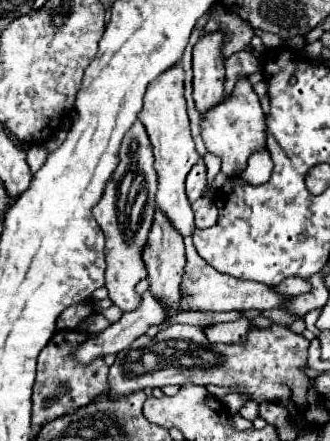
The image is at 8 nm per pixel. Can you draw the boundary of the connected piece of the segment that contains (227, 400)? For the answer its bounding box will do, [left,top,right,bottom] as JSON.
[220,393,246,413]

